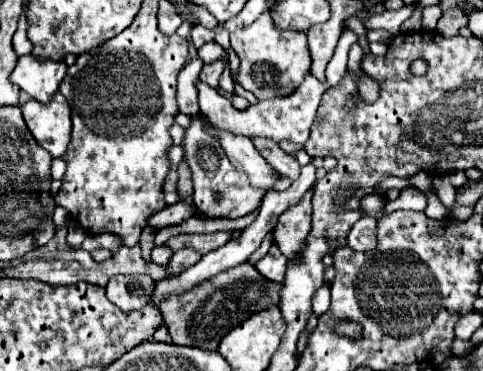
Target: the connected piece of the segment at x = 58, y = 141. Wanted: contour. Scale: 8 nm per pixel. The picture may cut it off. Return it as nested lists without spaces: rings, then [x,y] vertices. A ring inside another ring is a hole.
[[[57,92],[49,104],[29,100],[21,112],[39,146],[53,158],[61,158],[71,140],[71,110],[63,94]]]

